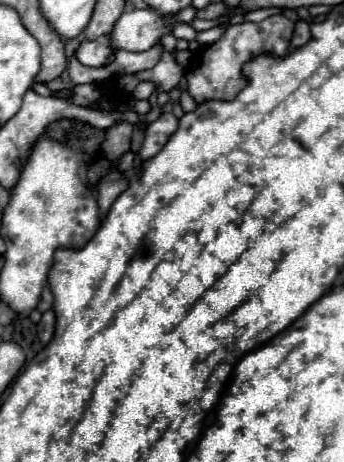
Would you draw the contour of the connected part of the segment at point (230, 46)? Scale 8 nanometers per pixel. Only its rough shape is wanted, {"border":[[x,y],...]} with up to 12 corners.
{"border":[[285,16],[229,26],[187,72],[197,104],[233,100],[243,66],[283,58],[295,24]]}

